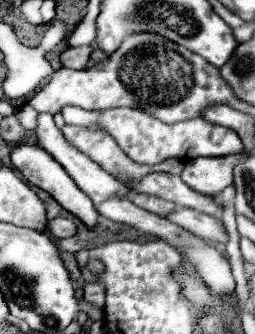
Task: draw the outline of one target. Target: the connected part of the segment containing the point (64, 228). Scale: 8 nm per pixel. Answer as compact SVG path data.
M65 217L47 219L47 231L49 231L51 235L55 235L57 239L71 237L71 235L75 235L75 223L73 223L71 219L65 219Z

